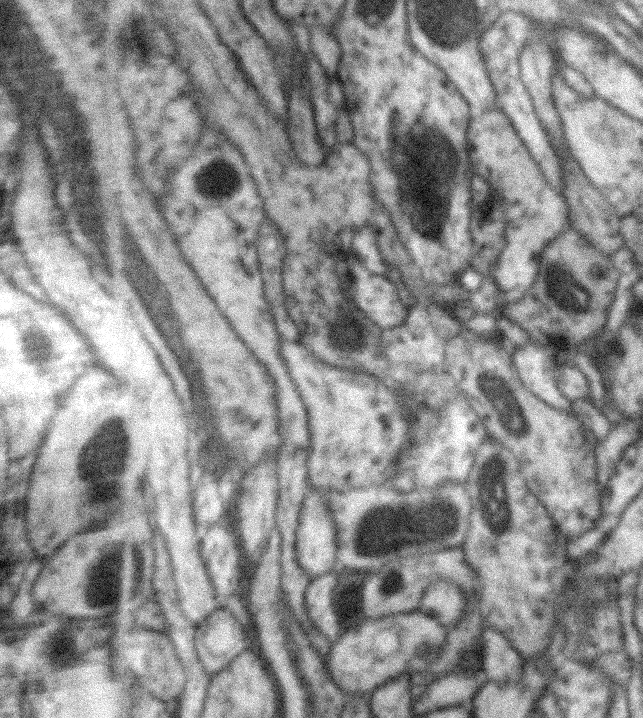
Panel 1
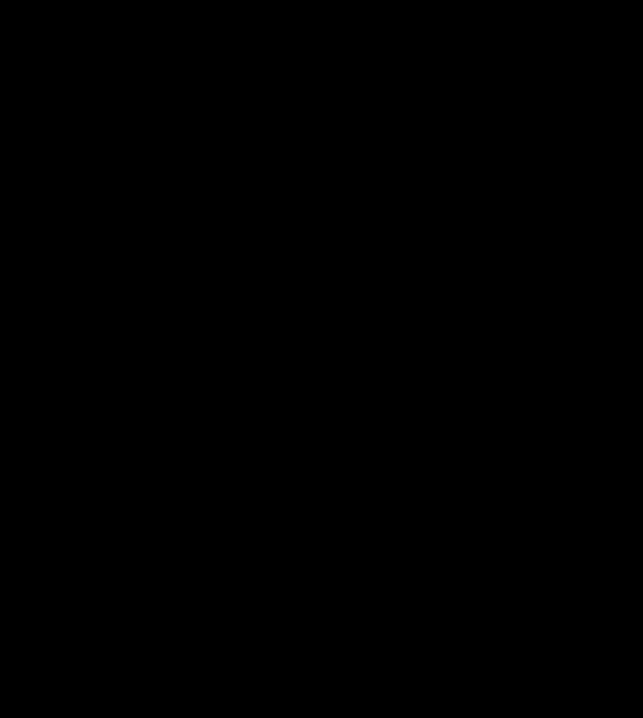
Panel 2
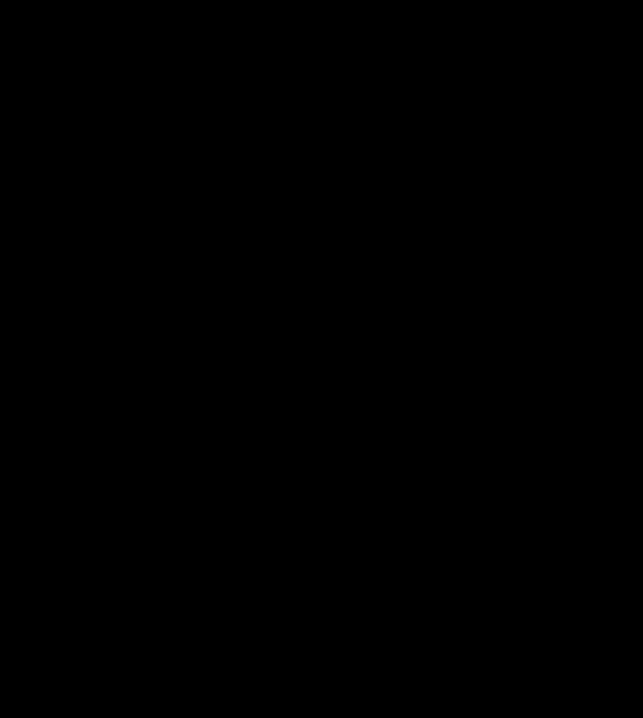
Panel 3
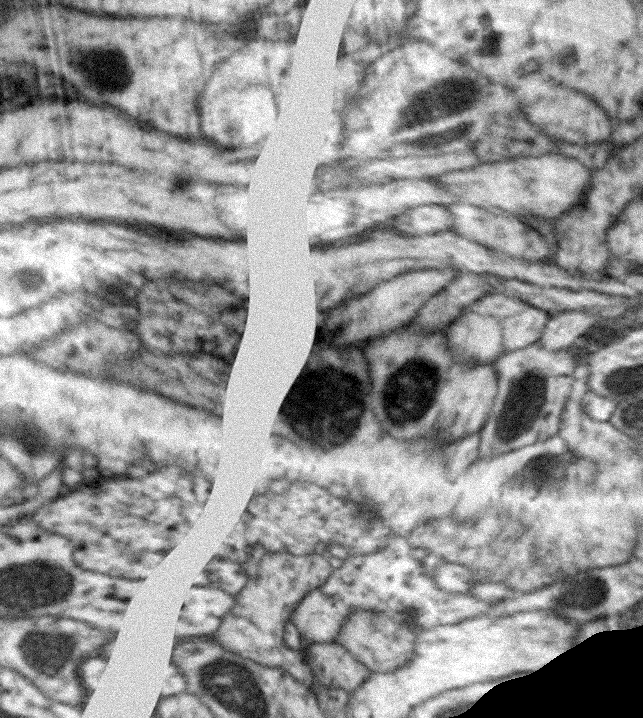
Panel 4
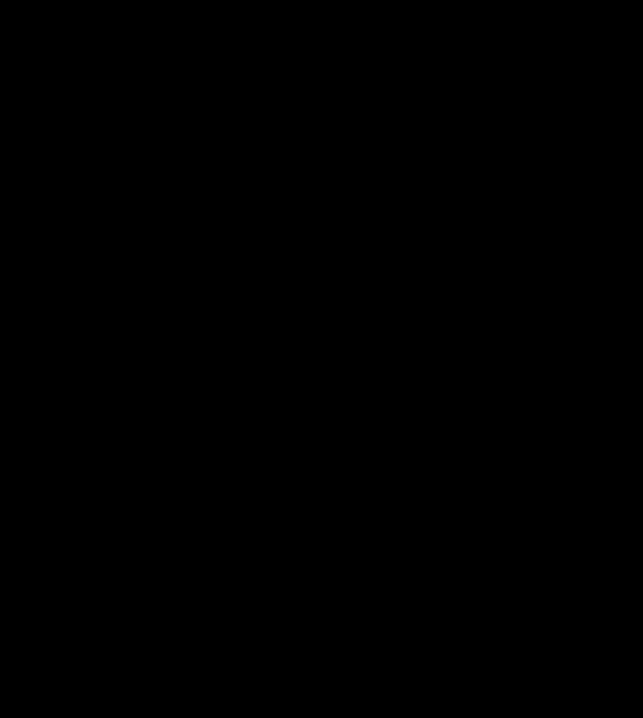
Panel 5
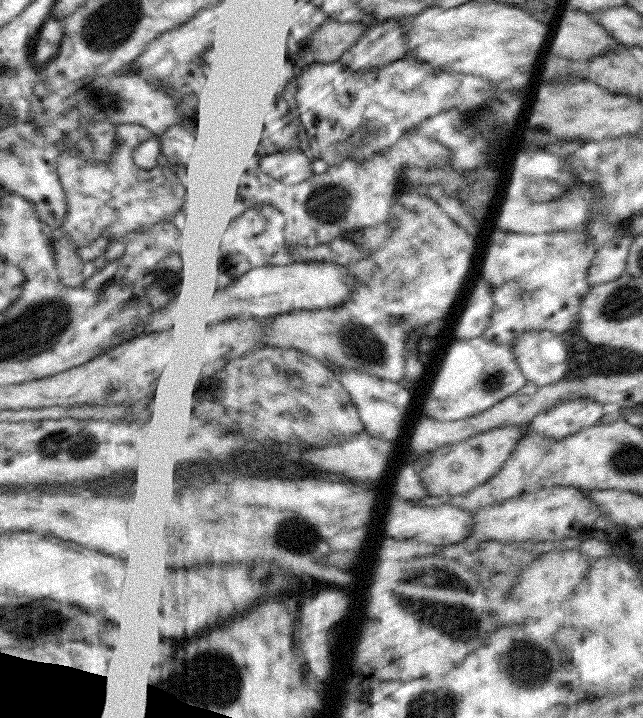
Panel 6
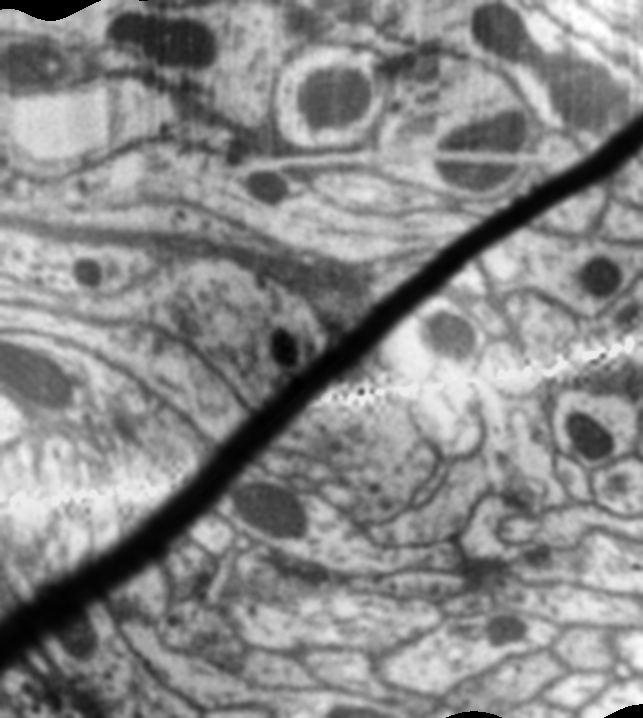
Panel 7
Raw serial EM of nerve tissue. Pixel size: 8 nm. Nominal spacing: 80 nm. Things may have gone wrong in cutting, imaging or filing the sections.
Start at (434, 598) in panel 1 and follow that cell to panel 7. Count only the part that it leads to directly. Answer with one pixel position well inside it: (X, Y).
(574, 477)

